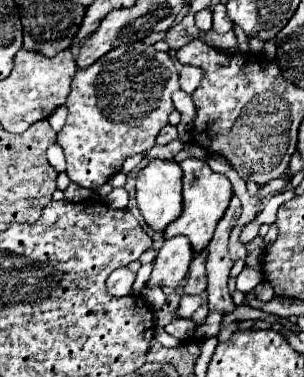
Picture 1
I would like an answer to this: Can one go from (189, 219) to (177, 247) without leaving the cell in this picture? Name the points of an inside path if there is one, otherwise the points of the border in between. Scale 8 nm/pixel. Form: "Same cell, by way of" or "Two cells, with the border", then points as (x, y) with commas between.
Two cells, with the border (164, 240), (169, 240), (176, 236), (185, 236), (191, 242), (191, 247), (193, 248), (194, 254)

